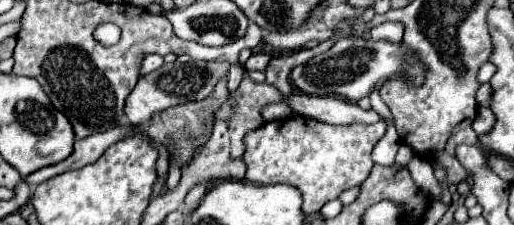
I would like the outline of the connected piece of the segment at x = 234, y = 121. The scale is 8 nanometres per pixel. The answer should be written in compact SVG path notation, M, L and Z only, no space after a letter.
M247 76L243 78L243 84L235 92L235 96L227 104L223 104L221 110L215 114L219 120L229 122L231 156L241 158L245 132L265 124L265 120L261 118L261 106L269 102L277 102L277 100L283 100L277 88L267 86L267 84L257 84L249 80Z

